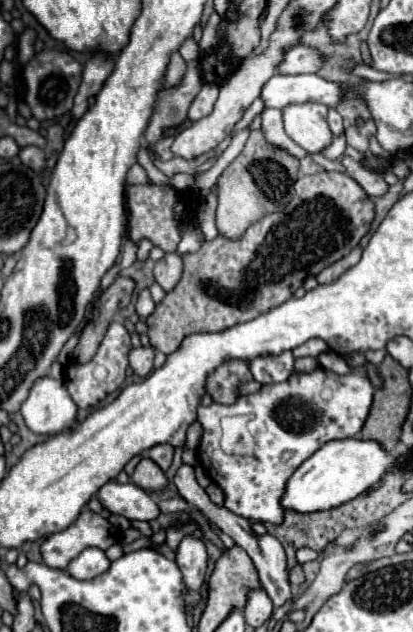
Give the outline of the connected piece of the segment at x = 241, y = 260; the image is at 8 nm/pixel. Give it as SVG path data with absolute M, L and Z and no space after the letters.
M320 171L300 177L294 183L294 197L282 211L264 215L260 221L250 225L240 239L218 235L214 241L204 241L196 253L186 253L182 257L184 271L180 281L172 291L166 293L166 297L156 305L154 313L146 319L150 345L168 355L178 349L184 335L198 331L222 331L230 325L250 321L270 311L274 305L288 301L306 277L318 275L324 267L346 257L368 233L372 219L374 203L350 175L338 171Z

